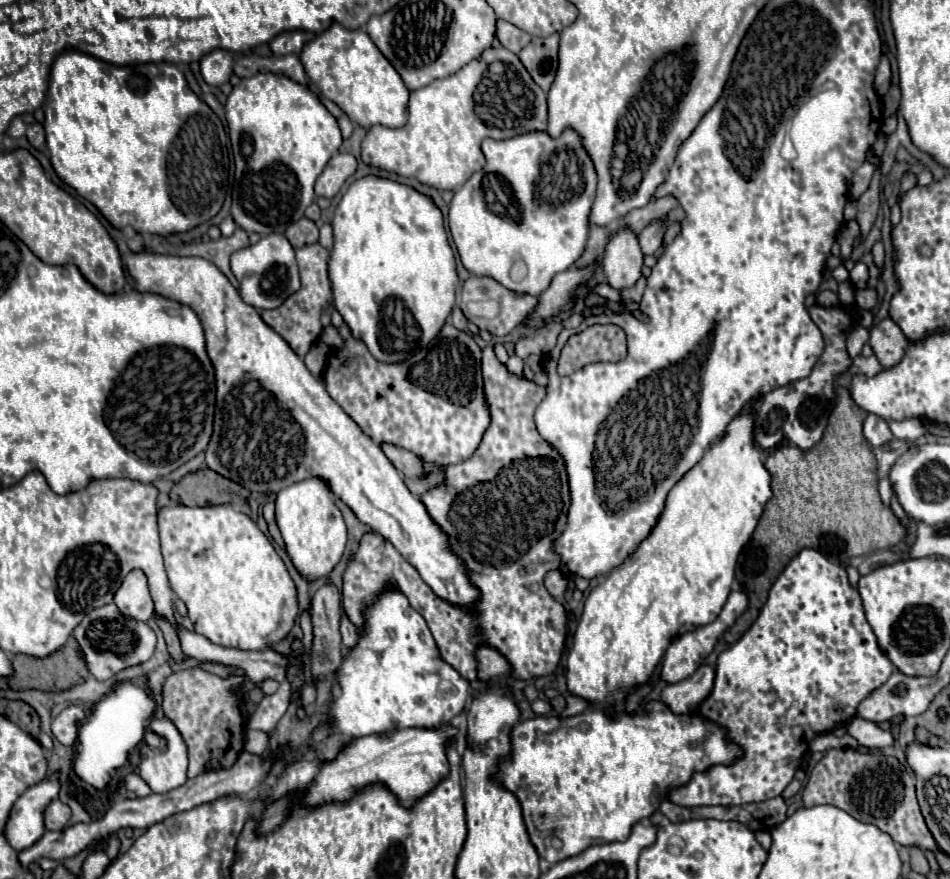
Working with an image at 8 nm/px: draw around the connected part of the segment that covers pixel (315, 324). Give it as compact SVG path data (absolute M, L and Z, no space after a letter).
M308 244L308 246L296 250L296 260L298 260L298 268L300 268L302 288L296 294L292 294L276 310L260 310L260 316L270 328L274 328L290 344L290 348L300 358L304 358L306 352L310 350L310 346L320 338L320 332L322 332L320 316L322 316L322 310L332 302L332 286L330 286L330 278L328 278L330 252L326 248L322 248L320 244Z

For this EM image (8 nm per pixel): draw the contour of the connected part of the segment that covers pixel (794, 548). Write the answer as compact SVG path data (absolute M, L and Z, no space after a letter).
M840 386L838 404L830 414L826 432L812 450L804 452L794 446L780 446L768 456L766 468L772 474L774 498L766 504L752 540L742 550L736 566L736 578L748 594L750 606L732 628L724 632L726 642L734 644L758 618L768 600L770 586L800 548L816 548L830 562L844 562L876 550L886 550L886 546L898 546L906 538L906 528L892 508L880 500L876 456L862 434L862 424L864 412L856 406L850 392Z

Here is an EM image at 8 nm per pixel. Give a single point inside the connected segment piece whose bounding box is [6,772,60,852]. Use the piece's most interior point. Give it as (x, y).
(26, 825)

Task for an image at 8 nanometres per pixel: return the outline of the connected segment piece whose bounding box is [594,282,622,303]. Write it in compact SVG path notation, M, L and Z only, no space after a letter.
M607 282L597 284L594 288L594 292L608 301L613 300L613 302L618 303L622 300L619 291L612 288Z

